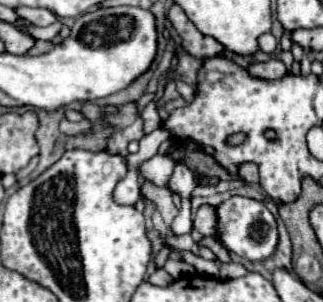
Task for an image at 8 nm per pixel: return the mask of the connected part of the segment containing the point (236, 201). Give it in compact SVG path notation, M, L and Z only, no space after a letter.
M239 195L229 197L227 201L217 205L217 219L219 219L217 235L231 253L237 253L241 259L247 259L247 261L265 261L275 255L275 249L279 243L277 221L261 201L239 197Z

